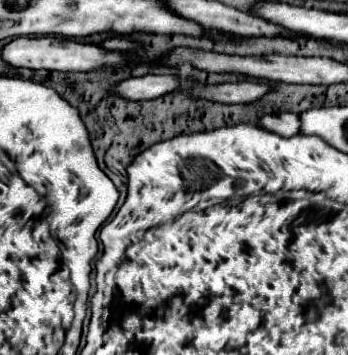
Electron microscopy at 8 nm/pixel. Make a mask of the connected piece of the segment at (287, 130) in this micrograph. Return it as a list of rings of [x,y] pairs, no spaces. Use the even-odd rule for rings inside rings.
[[[283,112],[283,114],[277,114],[277,116],[263,116],[261,118],[261,126],[269,132],[275,132],[283,138],[289,138],[289,136],[295,136],[301,132],[301,118],[293,112]]]

